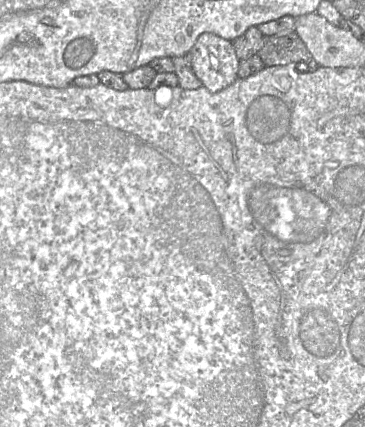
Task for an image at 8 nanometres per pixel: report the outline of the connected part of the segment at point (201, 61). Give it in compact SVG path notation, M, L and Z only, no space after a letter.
M202 33L189 52L192 68L202 86L217 93L238 77L240 60L231 40L215 33Z

